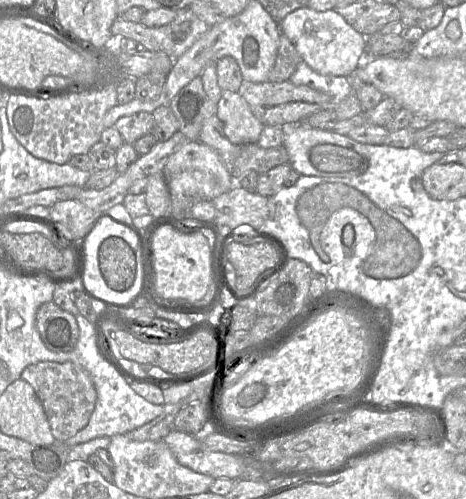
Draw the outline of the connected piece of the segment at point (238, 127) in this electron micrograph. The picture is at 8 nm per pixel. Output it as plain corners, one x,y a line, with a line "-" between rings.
222,92
217,117
226,138
233,144
257,143
265,126
254,115
241,92

